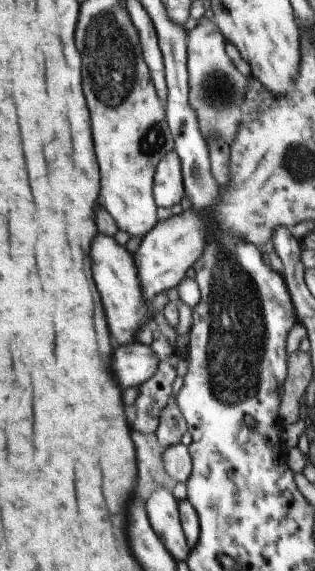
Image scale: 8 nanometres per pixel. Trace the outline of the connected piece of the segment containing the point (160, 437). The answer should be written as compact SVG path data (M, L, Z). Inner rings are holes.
M176 402L166 404L158 414L155 438L166 449L180 441L181 435L186 431L187 425Z

